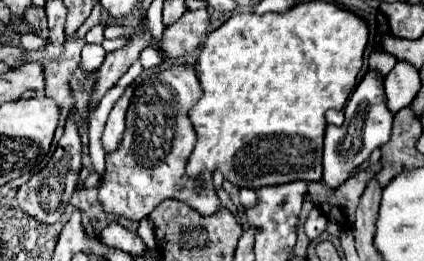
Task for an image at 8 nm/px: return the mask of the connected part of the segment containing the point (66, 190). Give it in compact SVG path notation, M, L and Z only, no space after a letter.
M72 120L66 122L66 130L64 136L58 142L58 148L52 156L52 160L48 162L48 166L44 170L40 170L40 174L32 176L24 186L18 188L18 204L24 210L24 214L32 216L34 220L42 222L42 224L54 224L62 218L76 186L78 186L78 174L82 170L82 160L80 160L80 136L76 130L76 124Z

